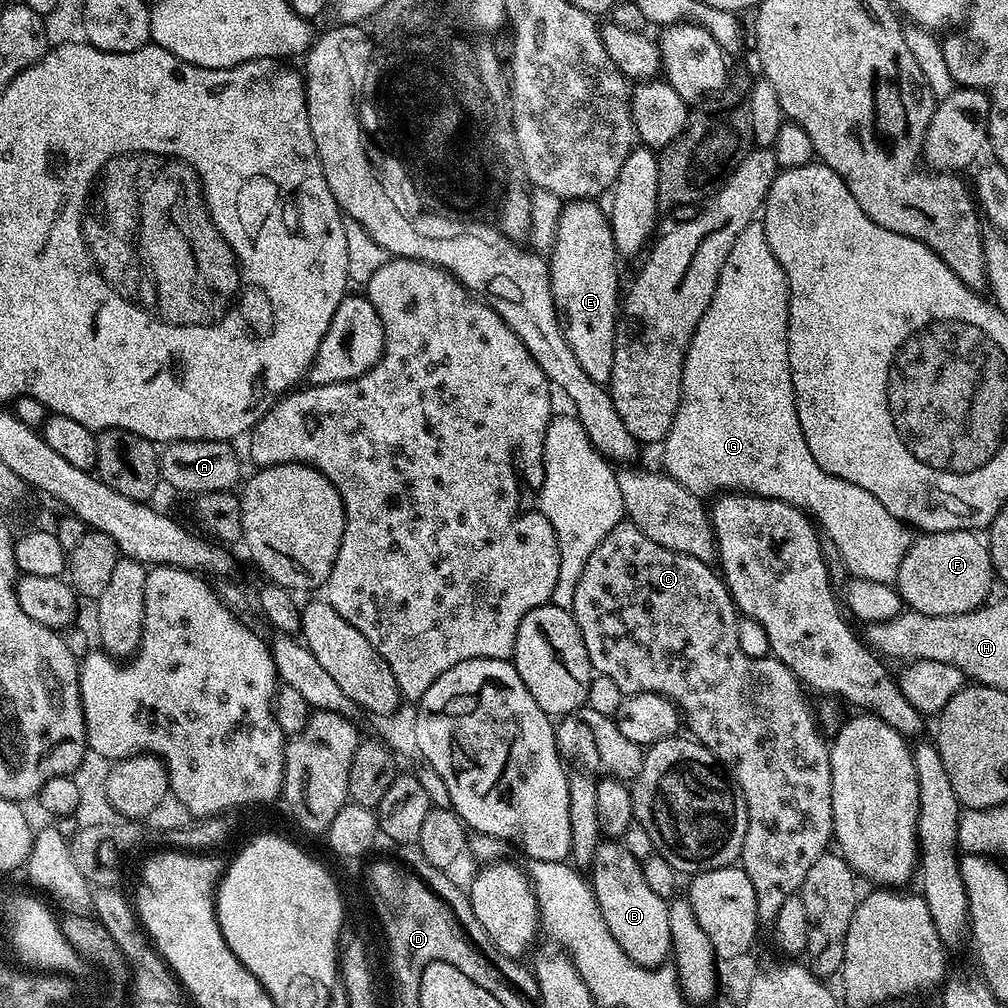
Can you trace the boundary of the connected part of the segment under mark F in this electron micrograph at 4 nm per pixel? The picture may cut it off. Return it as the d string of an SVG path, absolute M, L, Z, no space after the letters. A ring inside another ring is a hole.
M971 528L917 535L902 558L894 581L901 601L911 611L927 616L957 616L983 608L993 595L994 573L988 545L976 536L979 535Z

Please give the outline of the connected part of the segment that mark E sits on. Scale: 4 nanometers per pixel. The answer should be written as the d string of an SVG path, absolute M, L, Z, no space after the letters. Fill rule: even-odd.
M595 199L569 200L560 209L556 237L547 257L548 277L550 278L550 290L554 298L556 314L560 318L560 324L564 327L564 337L574 350L574 358L586 370L586 375L594 378L594 382L607 385L612 379L612 367L614 366L614 340L616 339L616 321L618 319L618 305L622 300L622 284L616 277L616 264L618 257L612 227L608 225L608 217L605 209L600 209Z

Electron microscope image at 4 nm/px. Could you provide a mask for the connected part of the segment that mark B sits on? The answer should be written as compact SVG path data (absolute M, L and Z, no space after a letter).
M605 839L594 850L590 865L592 893L596 895L596 905L614 934L614 942L632 961L643 968L658 968L669 959L672 950L670 938L669 901L658 898L646 878L642 878L642 863L626 850L623 843L615 839Z

